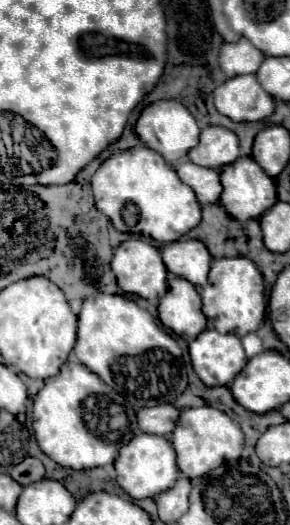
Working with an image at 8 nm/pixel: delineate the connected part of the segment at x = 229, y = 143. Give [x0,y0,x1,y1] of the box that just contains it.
[188,127,240,169]

